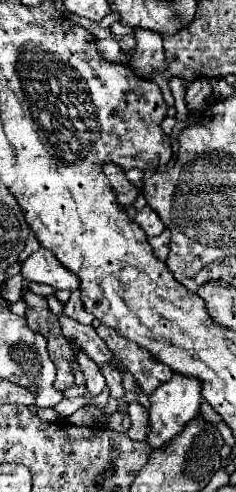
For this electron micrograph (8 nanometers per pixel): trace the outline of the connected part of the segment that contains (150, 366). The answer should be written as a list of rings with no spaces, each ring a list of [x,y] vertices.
[[[100,325],[96,333],[116,353],[116,357],[128,367],[128,371],[134,375],[134,379],[140,383],[140,387],[146,393],[152,393],[160,383],[166,383],[172,377],[174,371],[170,367],[152,359],[152,355],[146,349],[130,341],[124,341],[124,337],[120,337],[112,327]]]

